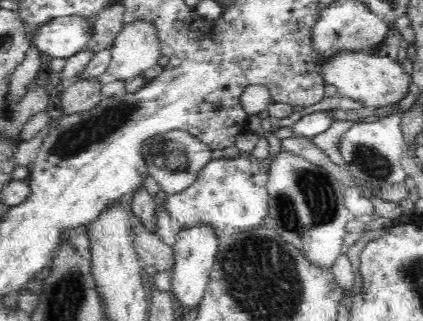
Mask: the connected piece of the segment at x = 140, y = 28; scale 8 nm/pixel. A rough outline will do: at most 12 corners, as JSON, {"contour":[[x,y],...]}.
{"contour":[[152,24],[124,27],[107,80],[132,80],[160,58]]}

